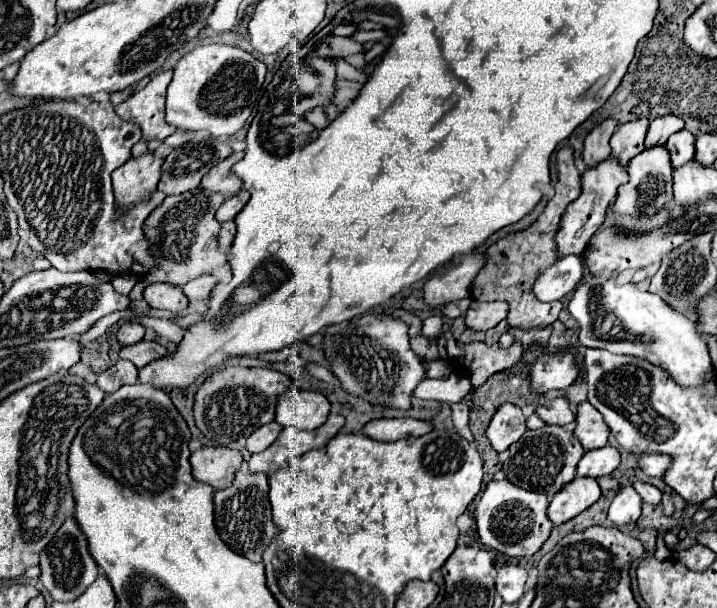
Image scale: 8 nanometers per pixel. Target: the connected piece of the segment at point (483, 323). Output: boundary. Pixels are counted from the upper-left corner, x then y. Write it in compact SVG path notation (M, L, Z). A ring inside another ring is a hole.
M494 301L494 303L484 303L484 305L472 305L466 313L466 327L472 331L488 331L496 327L502 319L506 319L508 313L508 303L504 301Z

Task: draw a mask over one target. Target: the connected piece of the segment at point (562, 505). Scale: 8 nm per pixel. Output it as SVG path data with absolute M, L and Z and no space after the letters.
M576 477L562 491L558 491L548 505L548 517L554 525L562 525L574 519L578 513L588 509L600 499L600 485L592 477Z

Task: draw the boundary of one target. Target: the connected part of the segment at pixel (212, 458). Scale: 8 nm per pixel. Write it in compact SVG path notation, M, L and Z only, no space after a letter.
M202 447L192 453L194 479L212 485L216 491L232 485L234 475L242 465L242 453L228 447Z

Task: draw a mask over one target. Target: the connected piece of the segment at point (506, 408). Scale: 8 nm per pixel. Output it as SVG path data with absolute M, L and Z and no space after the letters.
M504 403L490 419L486 437L490 439L492 447L500 453L508 449L512 443L516 443L524 431L526 431L526 417L522 409L512 403Z

